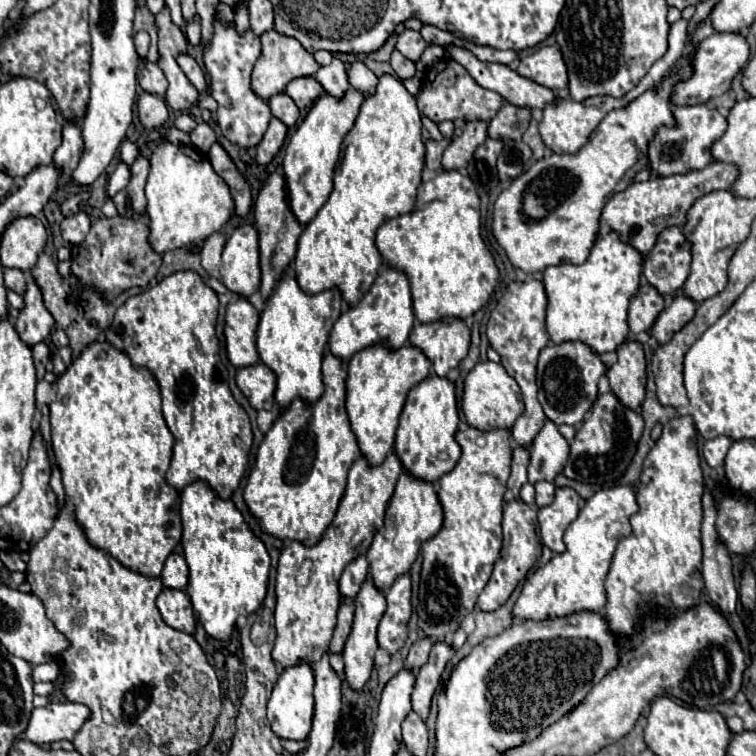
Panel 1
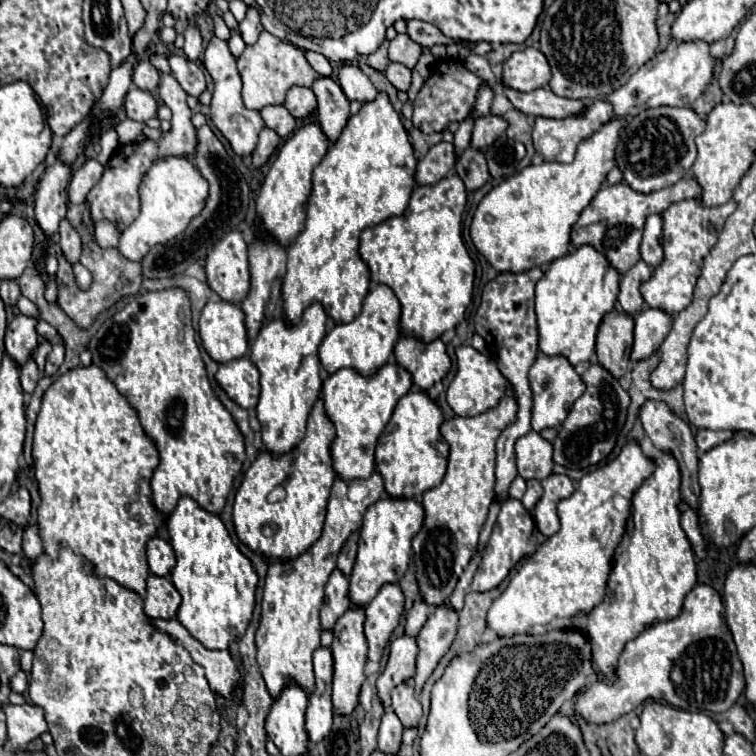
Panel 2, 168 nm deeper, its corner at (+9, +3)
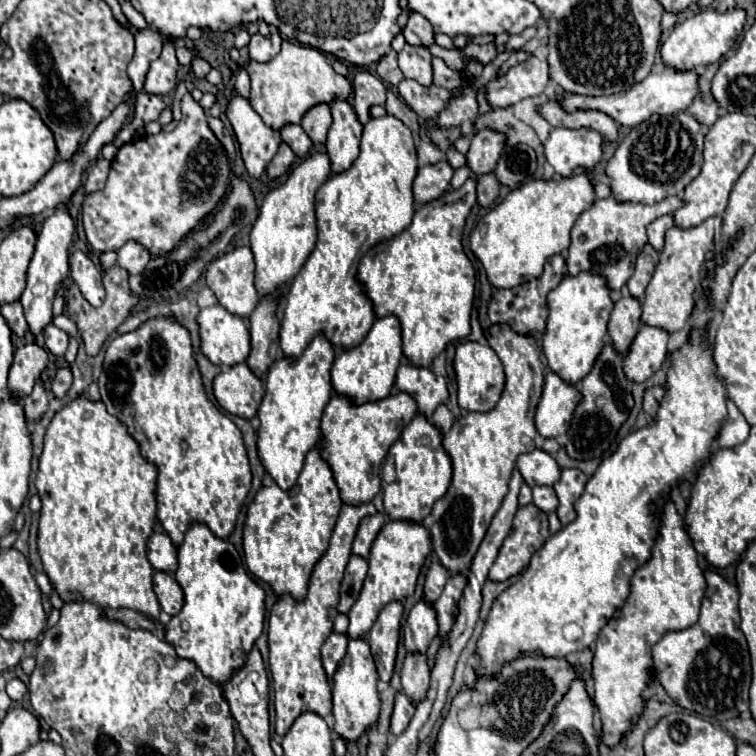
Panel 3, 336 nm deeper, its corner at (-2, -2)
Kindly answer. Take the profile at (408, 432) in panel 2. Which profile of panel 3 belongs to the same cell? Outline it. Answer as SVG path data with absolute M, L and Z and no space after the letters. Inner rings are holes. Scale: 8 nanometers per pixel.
M416 416L400 434L400 438L392 444L390 456L394 460L396 480L392 484L382 482L384 488L384 510L390 520L406 520L414 524L422 524L424 518L432 512L436 500L440 500L452 480L452 462L442 446L440 430L424 420L424 416ZM422 436L430 438L430 446L422 444Z

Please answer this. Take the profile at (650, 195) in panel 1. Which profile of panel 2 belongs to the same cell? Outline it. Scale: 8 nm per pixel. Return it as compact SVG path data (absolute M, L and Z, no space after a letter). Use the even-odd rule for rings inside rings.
M693 175L683 177L675 185L663 187L659 191L651 191L647 195L639 193L639 191L633 191L627 183L603 185L601 191L589 203L589 207L585 207L579 221L573 225L571 243L575 247L585 245L585 243L593 245L597 251L605 253L605 257L613 263L613 267L619 273L625 273L625 271L629 271L629 267L633 267L641 259L639 243L641 243L641 233L643 233L645 219L649 215L661 215L669 205L673 205L677 201L699 197L701 191L703 189Z

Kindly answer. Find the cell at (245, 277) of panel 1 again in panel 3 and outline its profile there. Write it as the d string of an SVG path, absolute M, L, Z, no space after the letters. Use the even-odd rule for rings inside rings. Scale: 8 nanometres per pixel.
M246 246L234 248L232 252L210 262L204 278L206 278L206 286L214 292L220 306L224 306L230 314L248 318L252 314L252 310L256 308L256 304L260 302L260 296L254 288L254 258L252 258L250 248L246 248Z

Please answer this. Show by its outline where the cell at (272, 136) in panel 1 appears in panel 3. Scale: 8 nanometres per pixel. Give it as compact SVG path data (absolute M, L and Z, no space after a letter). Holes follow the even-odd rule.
M280 144L276 156L272 158L270 166L268 166L268 178L280 178L282 174L286 174L290 170L290 166L296 162L296 154L290 150L288 144Z

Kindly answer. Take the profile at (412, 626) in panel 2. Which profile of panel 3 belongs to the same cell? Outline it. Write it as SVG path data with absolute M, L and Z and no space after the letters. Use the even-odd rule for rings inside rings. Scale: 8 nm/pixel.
M434 560L432 566L430 566L430 570L428 570L426 584L424 584L424 594L428 596L428 600L438 600L440 598L440 592L444 588L446 580L448 580L446 568L438 560Z

